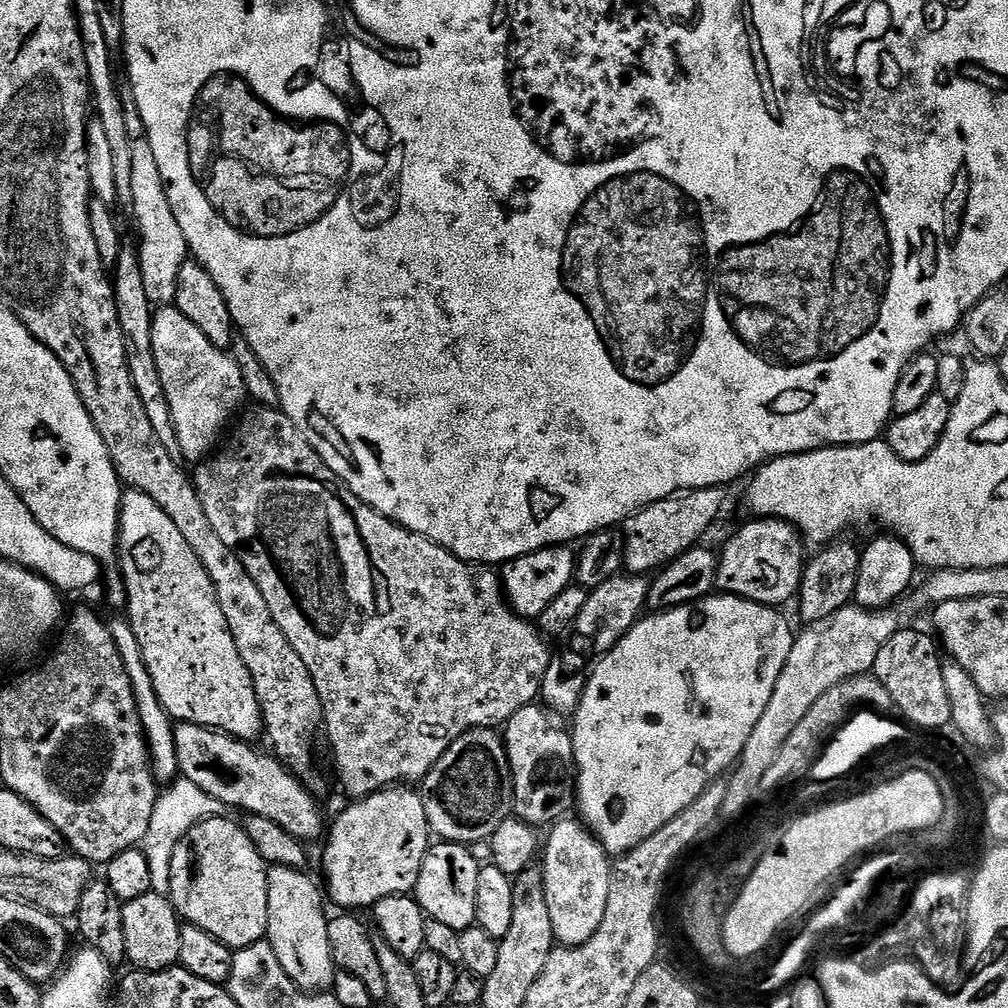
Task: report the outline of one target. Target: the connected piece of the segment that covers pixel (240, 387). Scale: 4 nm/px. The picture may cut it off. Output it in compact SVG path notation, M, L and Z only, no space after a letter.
M175 306L155 309L152 337L154 362L158 362L166 402L170 402L180 456L188 459L192 466L199 465L217 447L220 428L227 426L228 419L246 400L242 370L225 349L215 348L210 338L206 338L206 334L202 334L202 330L198 330L198 326L194 326L194 322L190 322L190 318L182 315Z

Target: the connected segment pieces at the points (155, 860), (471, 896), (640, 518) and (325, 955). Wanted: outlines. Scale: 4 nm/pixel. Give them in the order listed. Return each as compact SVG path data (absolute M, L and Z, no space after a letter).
M180 778L171 786L165 787L156 797L154 814L151 815L150 830L146 834L142 849L149 860L150 882L152 891L160 896L168 896L171 893L170 866L174 858L174 850L178 842L196 824L204 820L220 818L225 815L226 805L221 800L216 800L206 790L202 790L194 782L187 778Z
M451 842L439 843L433 843L429 847L428 856L420 871L420 880L416 884L414 898L419 902L420 909L424 911L428 920L437 920L445 926L452 927L456 932L462 933L477 923L478 880L482 864L481 861L476 861L476 856L472 853L475 851L471 847Z
M723 487L700 488L697 492L669 496L636 513L627 521L624 532L624 568L632 574L655 573L697 547L724 508L724 492Z
M272 866L268 869L268 935L267 943L278 954L282 968L303 992L324 994L336 983L338 971L332 959L329 913L324 913L326 896L307 871L286 866Z

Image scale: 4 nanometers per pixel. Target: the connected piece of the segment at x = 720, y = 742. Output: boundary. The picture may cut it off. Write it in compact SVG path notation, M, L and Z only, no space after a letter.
M713 594L707 600L698 600L695 604L683 604L681 608L670 608L667 612L648 614L637 620L636 625L616 643L616 647L606 653L592 669L580 705L574 713L576 725L570 728L576 755L576 799L579 819L589 832L596 835L609 857L626 856L642 842L658 834L664 826L685 812L709 786L717 783L724 771L727 773L739 761L747 739L758 725L766 706L770 706L775 683L786 666L794 641L791 626L776 612L779 611L775 607L755 604L743 600L741 596Z

